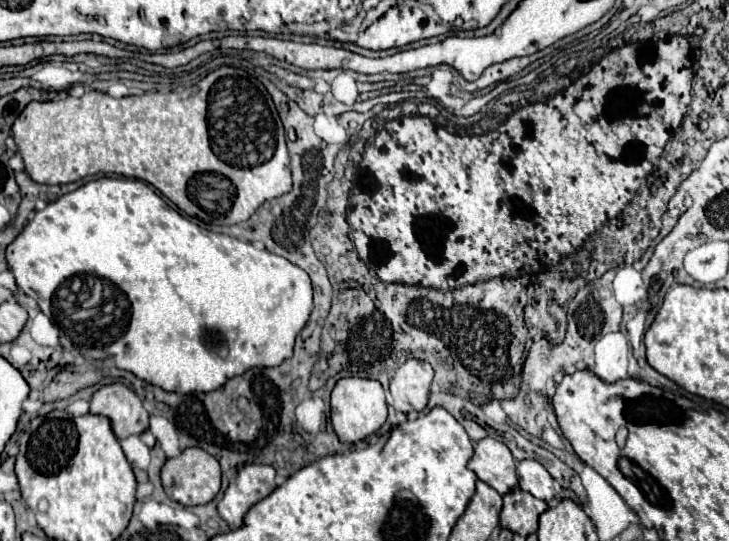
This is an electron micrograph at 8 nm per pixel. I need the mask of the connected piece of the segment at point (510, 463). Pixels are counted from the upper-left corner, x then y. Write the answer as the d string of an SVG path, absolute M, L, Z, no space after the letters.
M485 436L475 442L475 452L467 468L473 470L479 480L495 488L499 494L507 494L517 488L515 458L511 456L509 448L495 438Z

